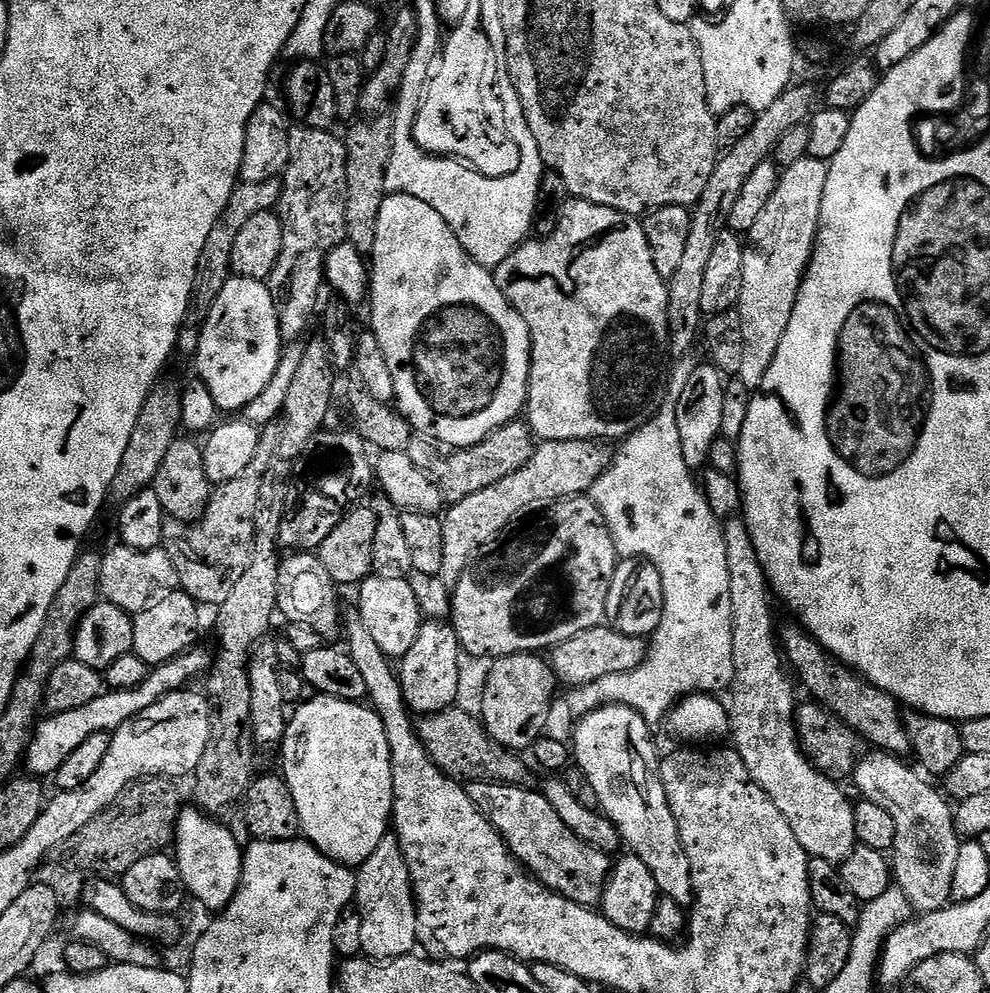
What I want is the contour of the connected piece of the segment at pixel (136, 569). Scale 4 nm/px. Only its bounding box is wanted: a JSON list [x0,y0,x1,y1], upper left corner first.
[100,546,181,614]

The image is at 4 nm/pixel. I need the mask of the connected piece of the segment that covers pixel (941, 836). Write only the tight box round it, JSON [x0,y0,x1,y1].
[854,750,962,913]

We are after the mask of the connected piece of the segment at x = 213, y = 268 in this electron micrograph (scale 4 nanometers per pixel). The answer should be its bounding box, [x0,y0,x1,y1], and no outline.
[177,179,283,358]

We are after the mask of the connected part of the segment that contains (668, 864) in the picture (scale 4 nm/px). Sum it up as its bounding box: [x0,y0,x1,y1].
[570,704,693,906]

